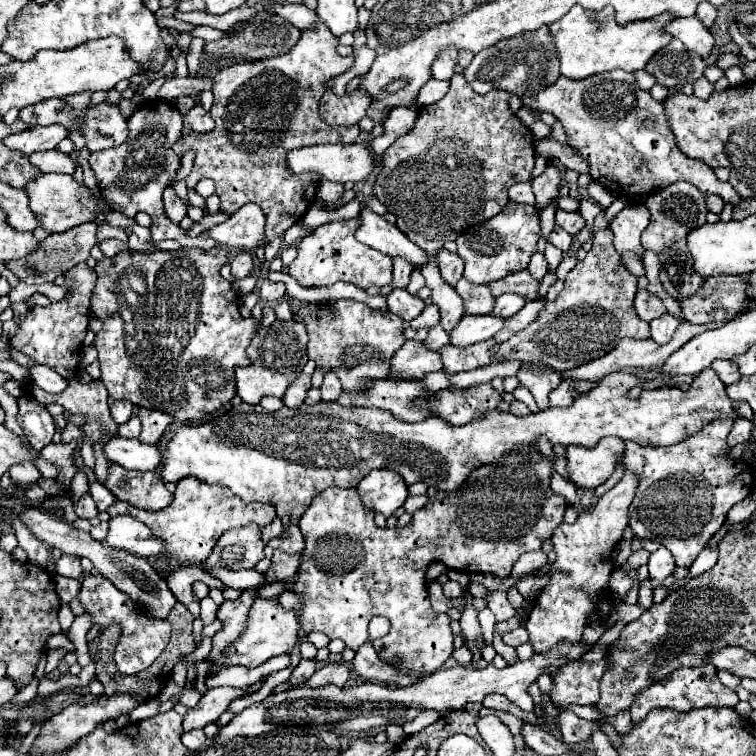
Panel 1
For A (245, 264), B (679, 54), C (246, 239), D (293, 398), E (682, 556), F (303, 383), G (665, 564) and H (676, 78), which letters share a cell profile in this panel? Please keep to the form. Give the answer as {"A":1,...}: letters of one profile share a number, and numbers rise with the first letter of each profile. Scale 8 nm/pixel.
{"A":1,"B":2,"C":3,"D":4,"E":5,"F":4,"G":6,"H":2}

